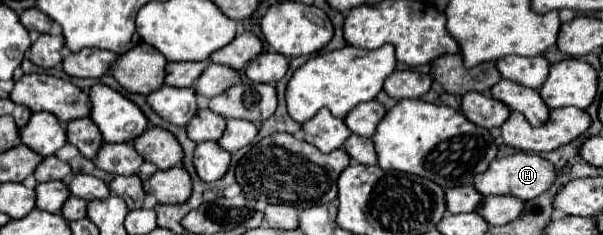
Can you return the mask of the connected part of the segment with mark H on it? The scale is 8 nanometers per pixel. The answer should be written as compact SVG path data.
M516 152L504 158L496 158L492 166L484 174L478 174L474 178L474 186L480 194L512 194L522 200L532 200L540 194L544 194L556 180L556 168L552 162L542 158L540 154L530 154L530 152Z

